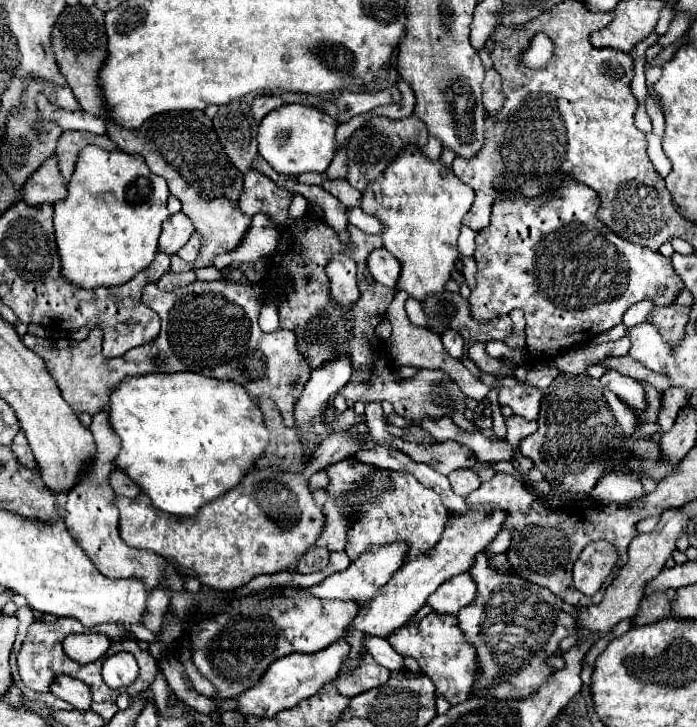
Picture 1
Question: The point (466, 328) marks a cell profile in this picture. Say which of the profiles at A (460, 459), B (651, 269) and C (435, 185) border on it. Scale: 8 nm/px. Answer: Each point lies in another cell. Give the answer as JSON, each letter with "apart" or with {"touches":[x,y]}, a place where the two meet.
{"A":"apart","B":{"touches":[478,320]},"C":{"touches":[432,293]}}

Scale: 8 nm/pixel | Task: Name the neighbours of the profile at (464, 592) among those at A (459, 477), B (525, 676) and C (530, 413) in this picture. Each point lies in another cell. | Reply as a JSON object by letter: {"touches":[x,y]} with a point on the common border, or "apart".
{"A":"apart","B":{"touches":[475,593]},"C":"apart"}

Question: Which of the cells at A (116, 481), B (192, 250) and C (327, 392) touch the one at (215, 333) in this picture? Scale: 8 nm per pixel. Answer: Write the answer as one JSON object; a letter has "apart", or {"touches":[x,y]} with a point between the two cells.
{"A":"apart","B":"apart","C":{"touches":[298,399]}}

